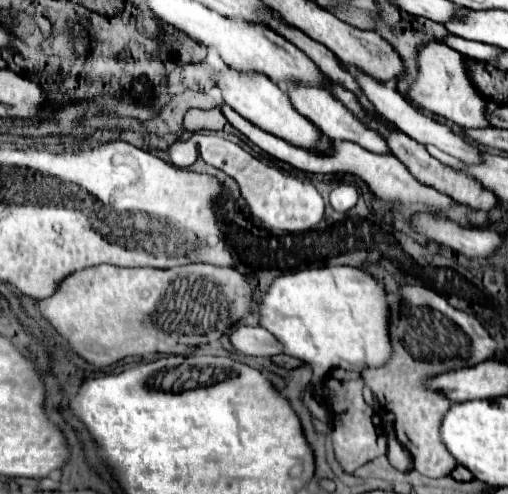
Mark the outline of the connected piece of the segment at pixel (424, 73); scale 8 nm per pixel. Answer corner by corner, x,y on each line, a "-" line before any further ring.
427,42
417,52
417,78
411,82
407,90
407,98
417,106
431,114
443,116
459,126
465,128
485,128
489,126
485,120
485,106
489,100
485,100
473,86
473,82
467,76
465,70
465,56
457,54
449,46
441,42

